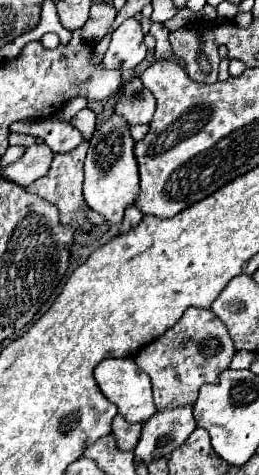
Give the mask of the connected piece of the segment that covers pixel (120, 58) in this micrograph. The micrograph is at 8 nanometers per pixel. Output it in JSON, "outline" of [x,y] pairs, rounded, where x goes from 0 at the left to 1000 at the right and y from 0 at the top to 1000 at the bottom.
{"outline":[[[498,38],[429,72],[429,93],[390,126],[390,139],[514,147],[537,131],[552,131],[560,114],[568,101],[552,93],[544,51],[521,38]]]}

